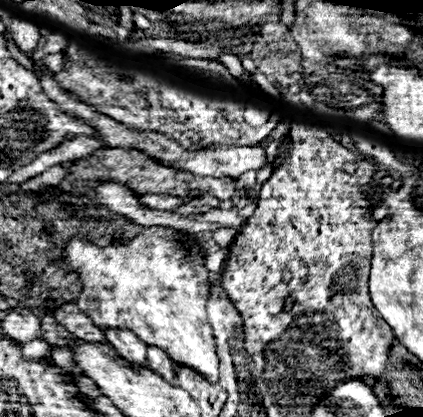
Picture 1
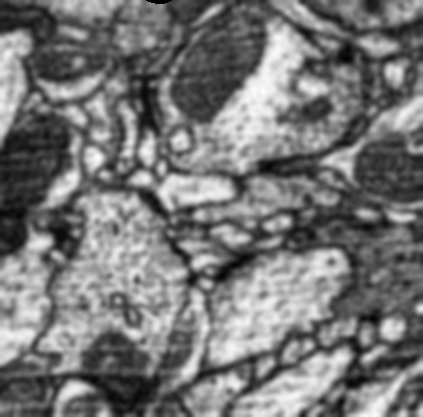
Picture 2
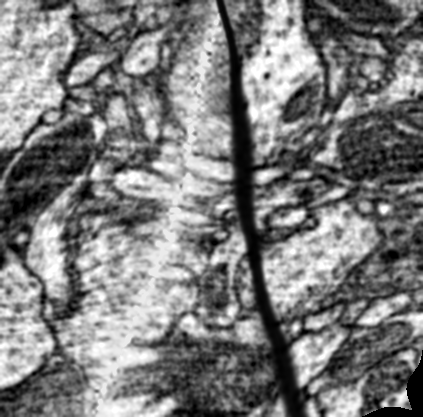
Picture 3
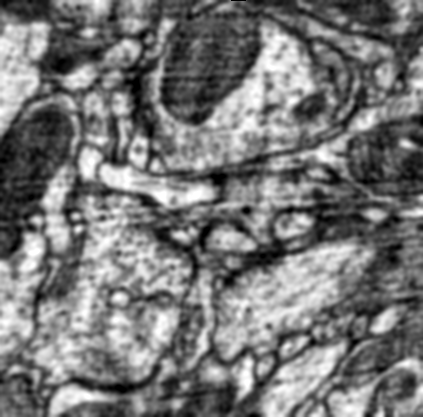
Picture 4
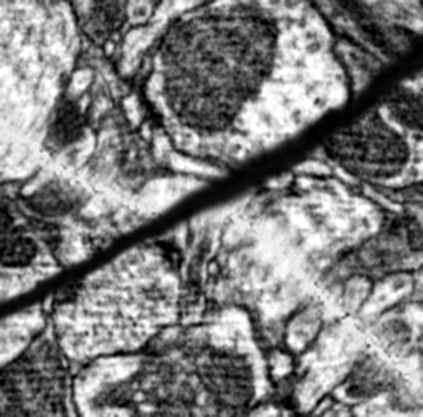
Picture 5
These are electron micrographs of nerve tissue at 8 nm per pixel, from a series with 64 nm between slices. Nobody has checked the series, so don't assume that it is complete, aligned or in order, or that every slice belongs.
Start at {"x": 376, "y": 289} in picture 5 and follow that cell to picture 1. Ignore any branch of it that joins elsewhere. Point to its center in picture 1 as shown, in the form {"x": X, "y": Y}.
{"x": 24, "y": 327}

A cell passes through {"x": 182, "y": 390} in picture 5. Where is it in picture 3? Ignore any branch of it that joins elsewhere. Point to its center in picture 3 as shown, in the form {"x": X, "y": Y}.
{"x": 231, "y": 376}

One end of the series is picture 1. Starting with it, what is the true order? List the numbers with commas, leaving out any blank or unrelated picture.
1, 2, 4, 3, 5

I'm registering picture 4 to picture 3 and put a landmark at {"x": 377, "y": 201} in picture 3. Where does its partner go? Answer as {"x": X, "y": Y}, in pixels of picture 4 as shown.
{"x": 386, "y": 213}

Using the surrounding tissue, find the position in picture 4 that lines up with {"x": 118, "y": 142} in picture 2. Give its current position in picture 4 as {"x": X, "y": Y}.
{"x": 113, "y": 141}

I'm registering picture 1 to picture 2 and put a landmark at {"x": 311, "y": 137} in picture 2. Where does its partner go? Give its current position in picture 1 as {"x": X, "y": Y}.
{"x": 127, "y": 108}

